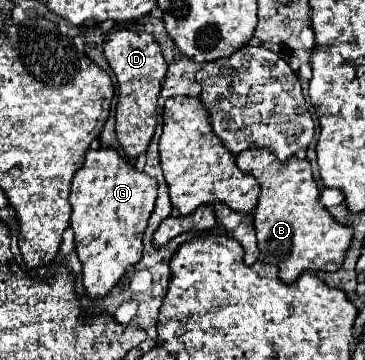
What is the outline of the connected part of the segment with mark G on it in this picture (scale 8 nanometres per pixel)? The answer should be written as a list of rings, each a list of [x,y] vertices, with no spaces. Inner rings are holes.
[[[89,148],[83,166],[71,182],[71,228],[83,264],[83,284],[89,298],[103,298],[121,276],[141,260],[143,232],[157,198],[157,182],[135,170],[115,148]]]

